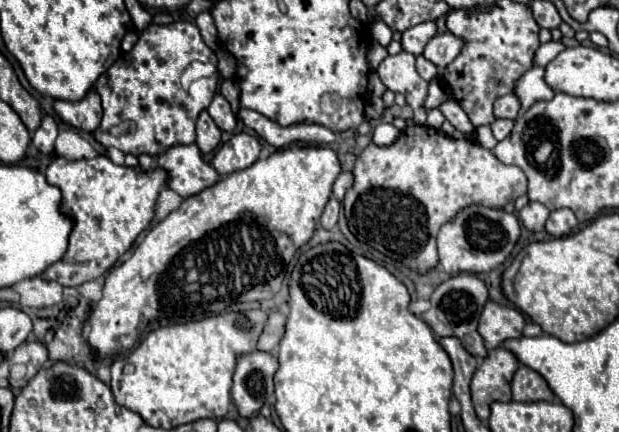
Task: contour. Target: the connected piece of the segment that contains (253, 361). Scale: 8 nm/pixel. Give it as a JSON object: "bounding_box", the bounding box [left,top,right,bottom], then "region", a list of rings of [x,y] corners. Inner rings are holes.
{"bounding_box":[231,352,277,416],"region":[[[251,352],[237,360],[231,398],[239,416],[259,416],[263,404],[273,404],[273,376],[277,372],[277,360],[267,352]]]}

